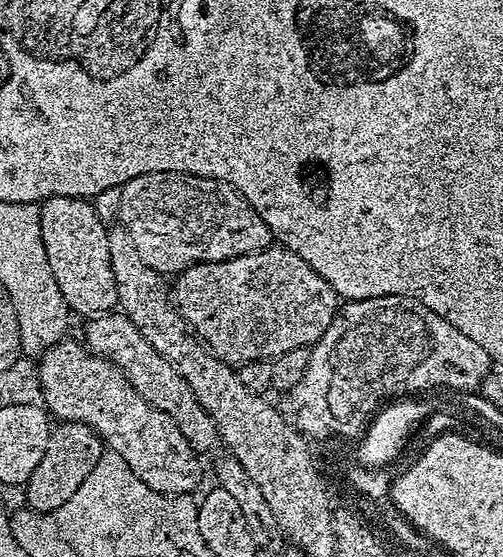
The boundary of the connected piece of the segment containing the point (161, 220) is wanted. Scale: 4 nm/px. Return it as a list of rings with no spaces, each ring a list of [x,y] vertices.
[[[153,172],[132,178],[121,189],[117,219],[121,227],[128,230],[132,242],[136,242],[140,258],[144,258],[144,262],[148,262],[157,272],[180,274],[192,264],[231,260],[271,247],[268,222],[260,218],[258,211],[238,193],[237,188],[224,180],[209,180],[187,172]]]

